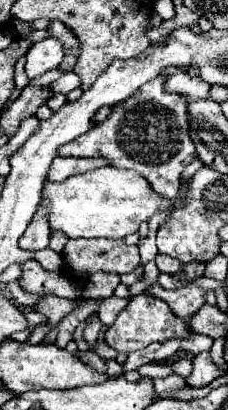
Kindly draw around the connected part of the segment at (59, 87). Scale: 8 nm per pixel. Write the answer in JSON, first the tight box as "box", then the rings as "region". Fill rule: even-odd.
{"box":[51,71,81,93],"region":[[[71,71],[71,73],[67,73],[67,75],[61,75],[61,77],[51,85],[51,91],[53,91],[53,93],[69,93],[69,91],[77,89],[79,83],[81,83],[79,77]]]}

